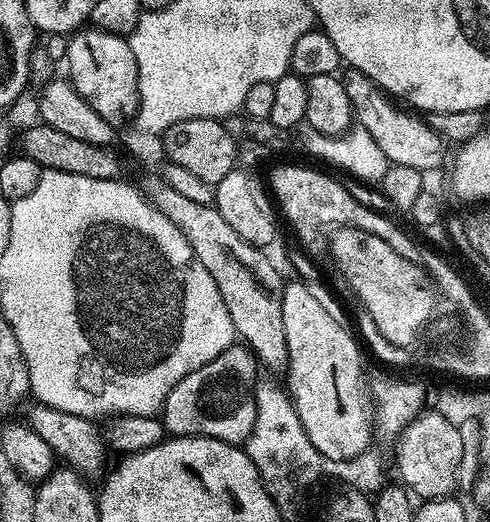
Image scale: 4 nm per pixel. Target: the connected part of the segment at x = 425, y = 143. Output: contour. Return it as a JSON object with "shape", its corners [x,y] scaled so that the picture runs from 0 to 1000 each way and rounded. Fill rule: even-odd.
{"shape":[[[727,134],[710,142],[714,146],[702,148],[704,170],[708,188],[716,188],[727,236],[745,245],[749,257],[757,257],[757,264],[765,264],[765,280],[782,287],[796,316],[845,320],[859,331],[876,333],[882,322],[892,322],[906,310],[910,270],[902,268],[896,257],[888,257],[880,241],[871,241],[865,226],[812,203],[800,190],[790,188],[788,178],[780,176],[749,142]],[[841,218],[851,222],[841,222]]]}

